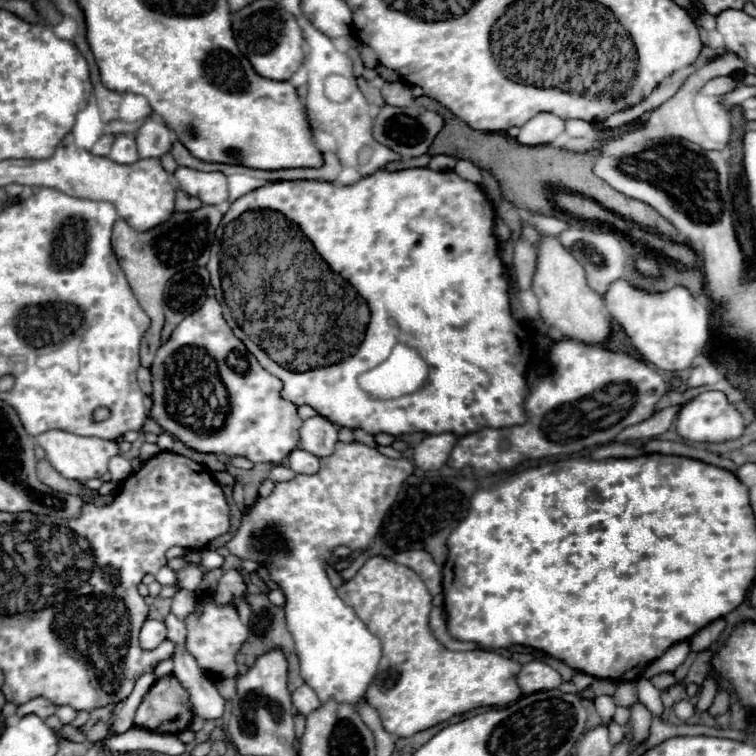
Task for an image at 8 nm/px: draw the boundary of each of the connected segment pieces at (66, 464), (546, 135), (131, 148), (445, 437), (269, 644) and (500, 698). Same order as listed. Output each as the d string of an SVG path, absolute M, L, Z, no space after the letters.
M48 430L40 436L36 436L36 442L44 448L48 462L64 476L72 478L78 482L86 482L92 478L102 478L108 472L108 460L116 454L120 454L120 448L112 440L102 440L102 438L84 438L76 436L64 430Z
M542 112L542 114L536 114L530 122L526 122L520 128L520 134L516 140L526 146L552 144L562 132L564 132L564 120L550 112Z
M118 134L114 138L112 150L108 154L110 160L118 164L134 164L138 160L138 150L136 150L136 140L130 134Z
M442 432L434 436L426 436L414 448L414 464L422 470L438 470L446 464L458 436L452 432Z
M248 594L246 596L246 602L250 604L252 608L252 616L250 616L250 636L244 646L238 650L236 654L236 664L238 664L238 674L246 672L252 664L254 664L254 658L258 658L258 654L274 648L274 646L280 646L286 656L288 656L288 662L290 662L290 692L294 692L302 680L300 680L300 668L298 668L298 658L296 658L296 652L294 652L294 642L292 642L292 636L286 628L286 618L284 618L284 608L276 608L266 594Z
M372 556L358 574L344 582L338 588L338 596L354 608L356 616L366 622L372 634L376 634L382 642L382 660L378 664L378 672L374 682L368 688L368 704L374 706L382 718L382 726L396 736L412 736L426 728L432 728L440 722L450 720L452 716L464 714L468 710L480 706L506 706L522 696L518 686L518 672L522 664L504 658L490 650L474 650L474 652L454 652L444 648L430 630L430 612L432 612L432 596L424 582L418 578L414 570L408 566L386 562L382 556Z

